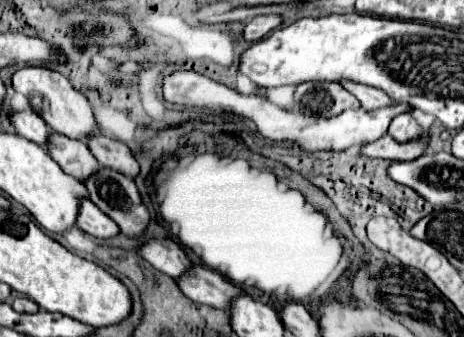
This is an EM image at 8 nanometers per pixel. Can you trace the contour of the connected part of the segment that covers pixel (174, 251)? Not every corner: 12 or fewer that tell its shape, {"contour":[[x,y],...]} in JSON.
{"contour":[[148,239],[138,253],[178,279],[190,259],[172,239]]}

